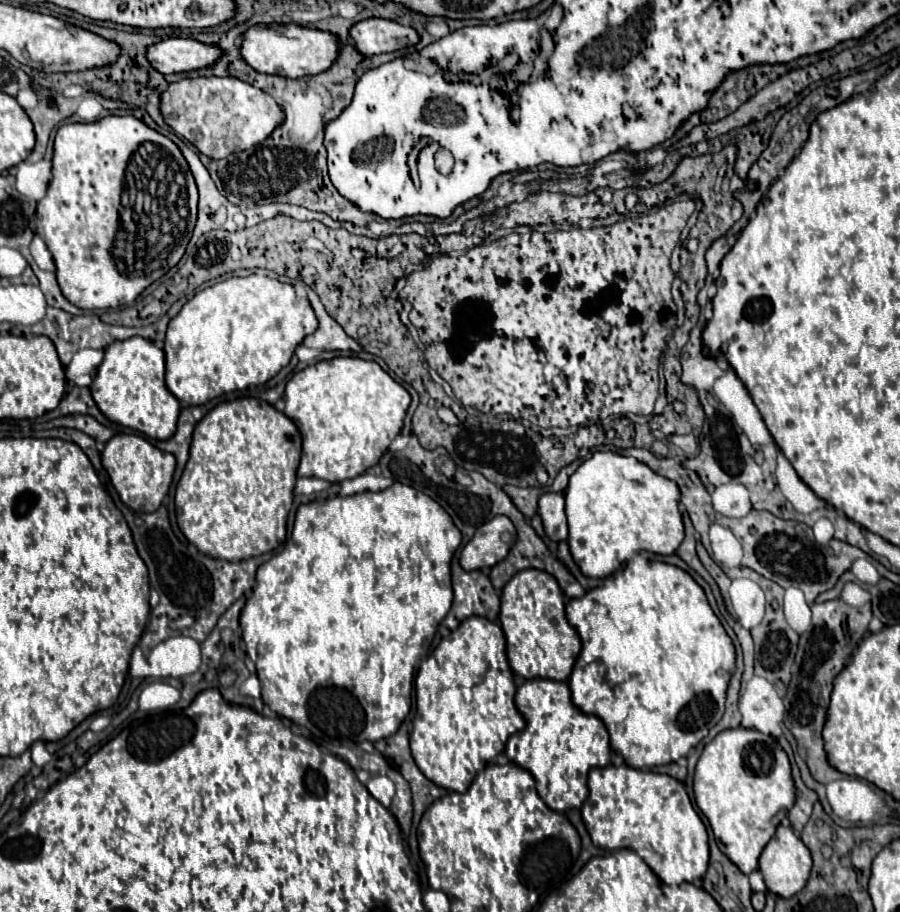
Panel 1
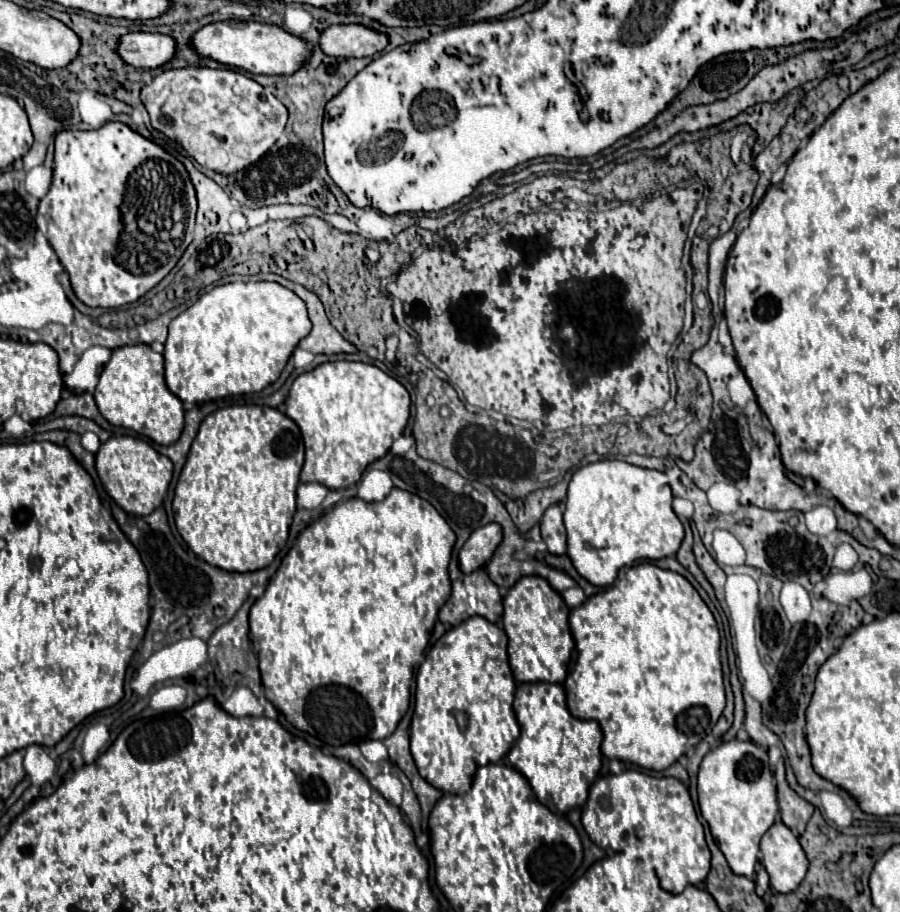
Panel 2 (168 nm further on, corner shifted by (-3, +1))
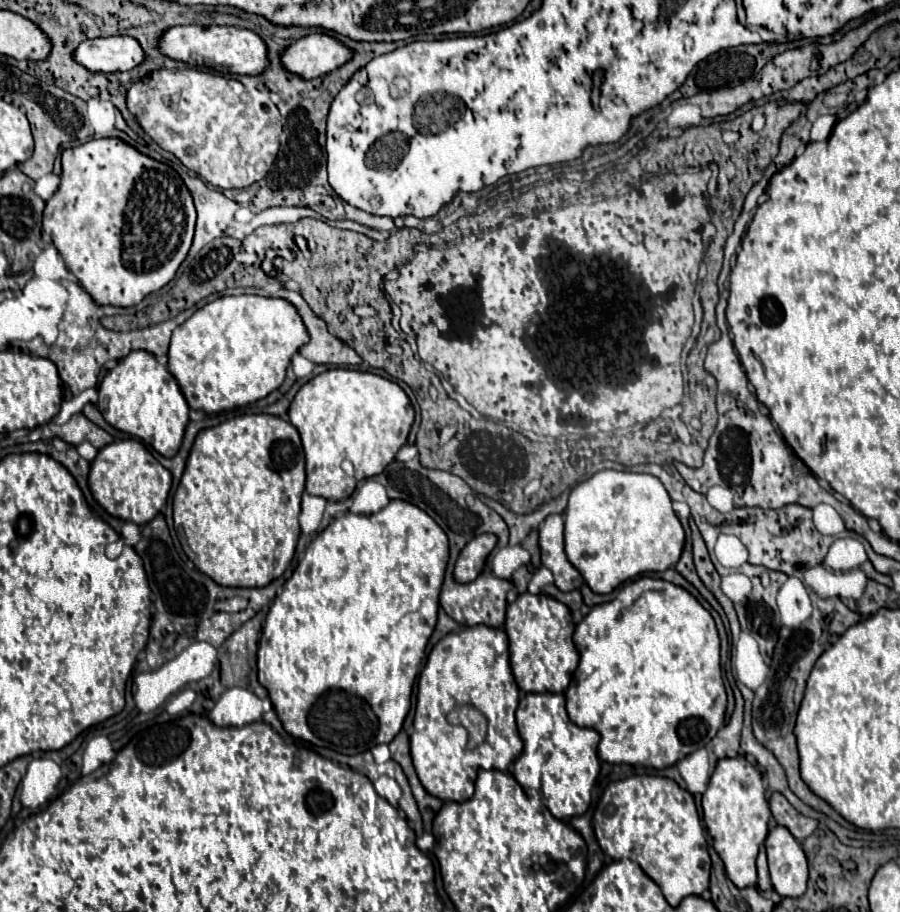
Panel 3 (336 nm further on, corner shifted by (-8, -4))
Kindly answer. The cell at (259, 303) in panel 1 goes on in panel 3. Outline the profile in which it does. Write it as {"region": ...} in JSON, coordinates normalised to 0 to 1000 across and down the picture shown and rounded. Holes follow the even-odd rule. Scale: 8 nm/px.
{"region":[[[288,323],[243,326],[230,332],[226,339],[217,341],[192,363],[188,380],[188,407],[199,418],[212,448],[221,448],[228,453],[254,451],[292,438],[301,429],[310,427],[326,387],[330,387],[332,380],[337,380],[339,376],[341,361],[337,361],[337,352],[321,330]]]}

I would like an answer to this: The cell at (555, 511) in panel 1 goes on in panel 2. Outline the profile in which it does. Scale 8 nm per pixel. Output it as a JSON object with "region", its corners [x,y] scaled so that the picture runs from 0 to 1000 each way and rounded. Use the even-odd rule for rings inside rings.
{"region":[[[613,553],[600,572],[602,592],[609,599],[613,607],[627,607],[629,605],[629,579],[624,572],[624,559],[620,553]]]}

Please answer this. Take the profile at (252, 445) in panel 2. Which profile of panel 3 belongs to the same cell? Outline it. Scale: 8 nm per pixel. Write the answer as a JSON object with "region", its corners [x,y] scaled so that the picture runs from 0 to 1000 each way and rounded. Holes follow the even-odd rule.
{"region":[[[266,455],[261,459],[254,459],[241,468],[234,468],[234,470],[226,470],[217,486],[214,486],[214,492],[210,497],[210,503],[208,503],[208,512],[206,512],[206,519],[201,523],[201,530],[192,543],[192,578],[194,578],[194,584],[199,589],[199,595],[206,604],[206,609],[217,617],[217,622],[232,630],[241,641],[248,641],[248,644],[294,644],[299,641],[303,635],[312,633],[317,628],[317,624],[323,620],[323,613],[328,609],[328,598],[330,598],[330,591],[332,591],[332,560],[334,560],[334,543],[339,538],[339,499],[337,499],[337,490],[334,490],[334,481],[332,481],[332,475],[330,470],[321,464],[321,462],[314,462],[312,457],[306,457],[306,455]]]}

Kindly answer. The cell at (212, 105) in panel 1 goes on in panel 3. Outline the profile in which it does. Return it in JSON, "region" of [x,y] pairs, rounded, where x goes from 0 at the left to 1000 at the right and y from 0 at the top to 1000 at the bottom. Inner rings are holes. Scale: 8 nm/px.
{"region":[[[177,76],[168,78],[159,87],[146,91],[139,104],[143,124],[154,133],[159,144],[183,166],[192,168],[208,185],[217,188],[226,198],[243,207],[272,207],[290,198],[301,185],[308,166],[314,137],[310,133],[310,120],[301,111],[299,102],[274,98],[263,87],[252,87],[248,80],[221,76]]]}

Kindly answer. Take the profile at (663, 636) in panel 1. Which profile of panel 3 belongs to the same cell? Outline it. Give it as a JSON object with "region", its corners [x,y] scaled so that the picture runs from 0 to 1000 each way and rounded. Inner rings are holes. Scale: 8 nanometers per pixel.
{"region":[[[726,633],[697,639],[681,659],[657,668],[639,688],[637,705],[646,723],[628,758],[630,782],[639,795],[657,797],[668,806],[663,826],[670,834],[739,843],[797,806],[808,773],[799,729],[799,694],[788,670],[759,644]]]}

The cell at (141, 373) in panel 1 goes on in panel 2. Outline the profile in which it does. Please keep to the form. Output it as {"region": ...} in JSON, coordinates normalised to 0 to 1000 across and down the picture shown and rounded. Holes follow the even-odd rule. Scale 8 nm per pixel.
{"region":[[[162,377],[133,379],[111,410],[104,430],[111,454],[127,467],[151,471],[173,487],[193,487],[204,467],[204,445],[182,419],[182,390]]]}

